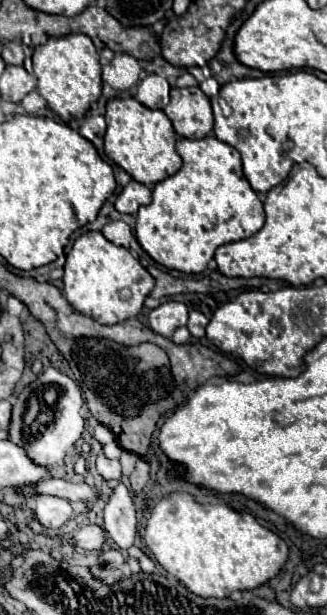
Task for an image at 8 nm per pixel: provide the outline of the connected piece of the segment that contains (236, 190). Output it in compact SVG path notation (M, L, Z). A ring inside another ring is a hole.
M213 135L203 139L179 139L177 153L183 159L183 167L165 181L159 181L153 189L153 201L139 207L135 237L143 251L147 251L159 265L181 273L203 273L217 247L247 239L257 233L265 223L265 211L257 193L251 189L243 175L239 151L231 145L221 143Z

